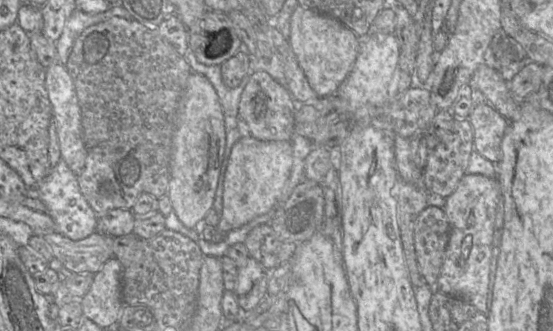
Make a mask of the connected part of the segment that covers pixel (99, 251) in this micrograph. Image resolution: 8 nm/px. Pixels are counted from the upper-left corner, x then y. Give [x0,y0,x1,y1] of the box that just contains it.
[42,231,113,274]

